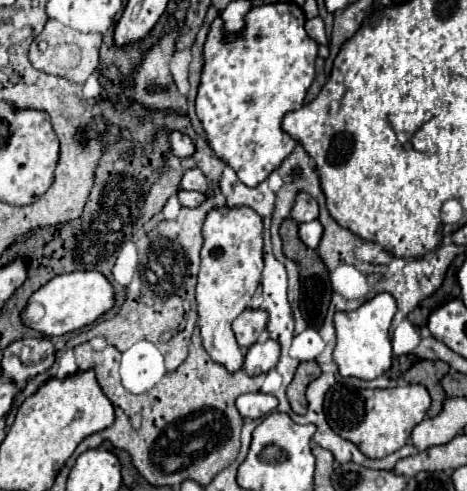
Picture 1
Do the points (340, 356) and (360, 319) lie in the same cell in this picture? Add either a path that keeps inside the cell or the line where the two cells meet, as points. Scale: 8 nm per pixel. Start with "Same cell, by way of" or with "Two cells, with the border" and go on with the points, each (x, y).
Same cell, by way of (345, 353)

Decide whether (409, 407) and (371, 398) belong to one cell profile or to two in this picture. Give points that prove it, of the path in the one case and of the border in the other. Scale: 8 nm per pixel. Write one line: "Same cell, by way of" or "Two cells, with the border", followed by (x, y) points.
Same cell, by way of (390, 407)

